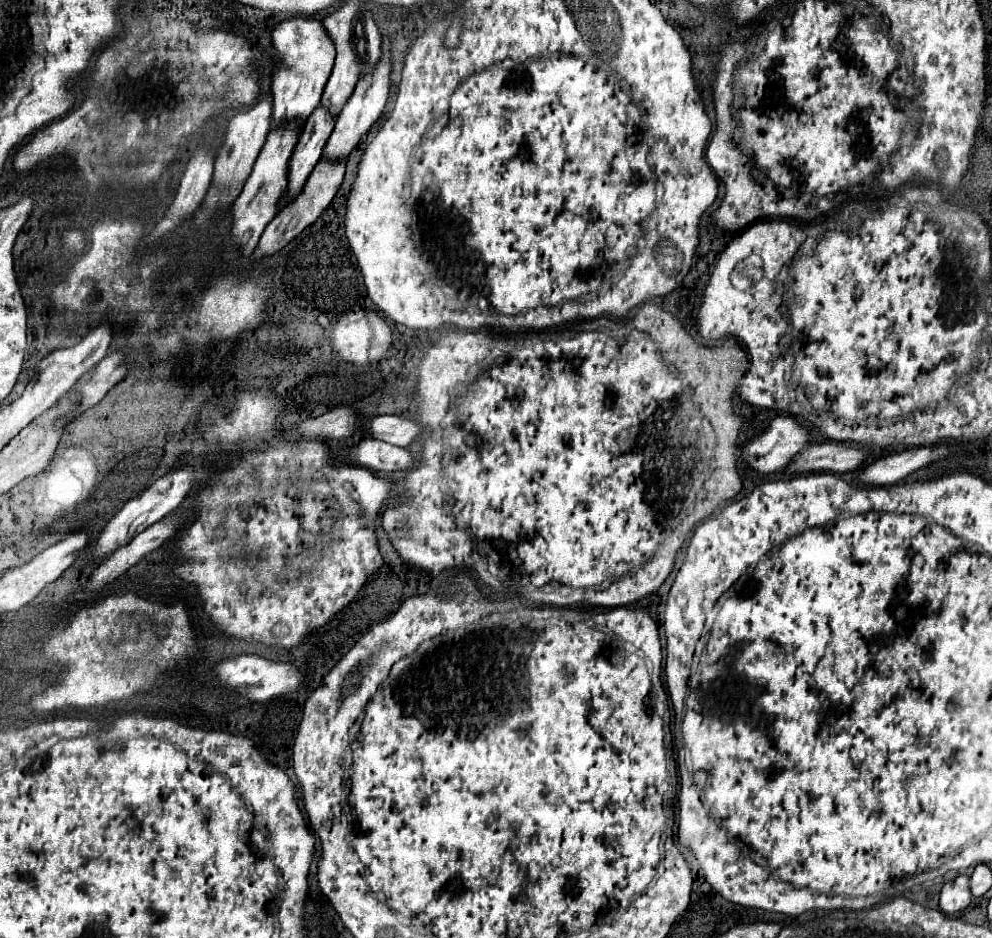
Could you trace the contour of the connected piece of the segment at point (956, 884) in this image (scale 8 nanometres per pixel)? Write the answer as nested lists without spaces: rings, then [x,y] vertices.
[[[957,875],[953,881],[945,883],[941,889],[939,909],[947,915],[963,911],[971,903],[971,887],[967,875]]]

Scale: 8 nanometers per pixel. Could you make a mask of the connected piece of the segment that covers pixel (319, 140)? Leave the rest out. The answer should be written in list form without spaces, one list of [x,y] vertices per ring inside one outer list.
[[[319,105],[305,121],[303,139],[299,139],[299,147],[291,157],[291,191],[287,191],[287,199],[291,199],[291,195],[297,195],[301,191],[309,173],[321,159],[323,147],[331,137],[333,125],[335,117],[323,105]]]

